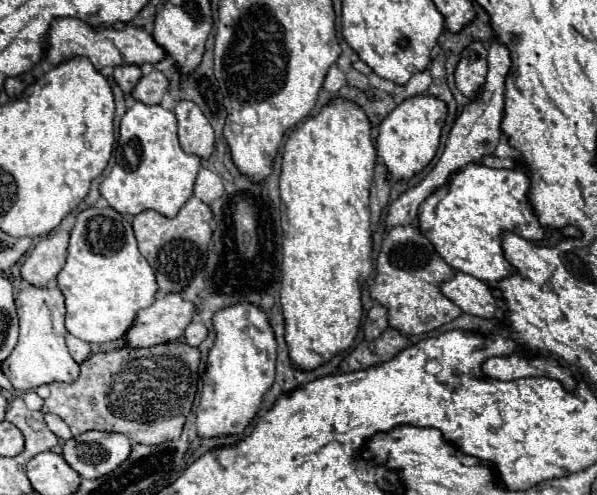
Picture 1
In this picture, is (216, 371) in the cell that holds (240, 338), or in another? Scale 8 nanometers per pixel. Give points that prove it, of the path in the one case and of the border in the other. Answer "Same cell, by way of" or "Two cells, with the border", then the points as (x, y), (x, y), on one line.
Same cell, by way of (221, 374)

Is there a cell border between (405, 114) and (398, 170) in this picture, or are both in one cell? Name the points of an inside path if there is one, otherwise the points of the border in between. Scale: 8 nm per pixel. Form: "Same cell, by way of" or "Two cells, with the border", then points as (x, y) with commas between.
Same cell, by way of (386, 128), (395, 165)

